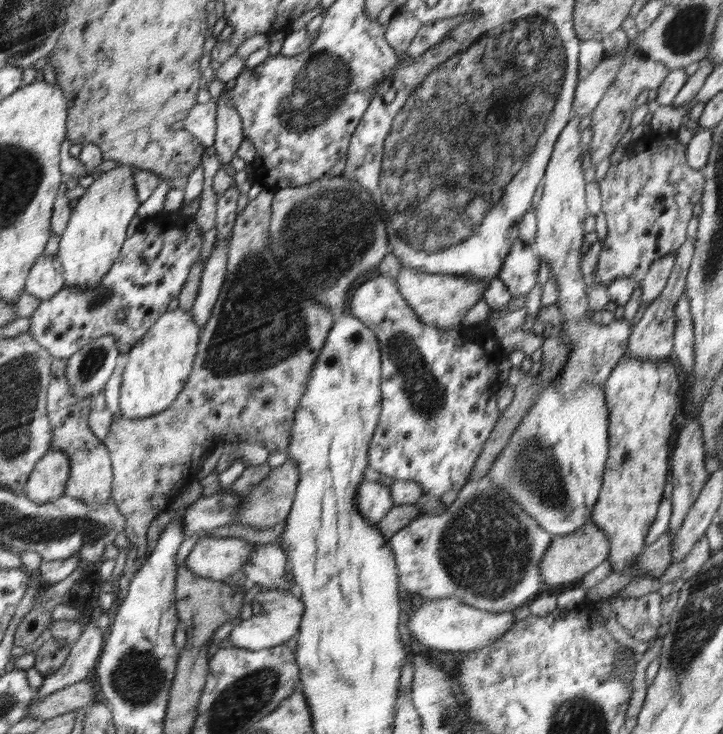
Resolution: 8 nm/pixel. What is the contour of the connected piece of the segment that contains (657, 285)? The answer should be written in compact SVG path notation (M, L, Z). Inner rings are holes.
M676 252L664 255L650 265L640 283L642 289L640 305L644 303L648 306L660 295L671 276L674 264L676 264Z

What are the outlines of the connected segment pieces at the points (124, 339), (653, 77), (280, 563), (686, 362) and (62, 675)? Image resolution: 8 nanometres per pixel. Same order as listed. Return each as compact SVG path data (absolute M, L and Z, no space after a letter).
M163 212L157 216L143 218L136 232L124 241L120 256L110 266L101 286L90 291L64 287L48 300L41 301L36 312L30 315L30 334L34 336L55 359L67 359L86 346L91 339L112 335L119 354L128 354L130 349L148 332L168 304L177 298L190 274L190 269L200 258L202 236L196 228L196 218L179 219L175 214Z
M628 56L624 60L625 64L620 68L616 79L608 86L608 90L606 90L592 112L592 119L589 125L592 132L594 132L589 146L592 165L597 166L601 160L604 160L616 150L620 139L629 129L633 111L638 108L635 103L638 94L644 92L644 90L658 88L671 72L662 62L654 62L653 60L641 59L636 56L634 58Z
M278 544L257 546L251 560L242 568L247 578L245 588L250 589L254 584L260 584L264 590L268 588L280 588L284 592L292 590L295 582L284 579L286 563L286 556Z
M685 293L680 296L674 308L676 328L673 336L673 351L678 362L688 374L694 370L694 323Z
M90 620L78 640L73 644L66 662L48 678L43 678L42 686L34 699L42 699L52 693L92 676L95 664L102 652L104 633Z

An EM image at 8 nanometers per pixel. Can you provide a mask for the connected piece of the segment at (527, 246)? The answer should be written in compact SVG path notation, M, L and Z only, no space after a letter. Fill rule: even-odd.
M520 239L514 241L497 274L497 278L510 291L512 301L520 296L527 298L530 290L536 286L540 263L531 243Z

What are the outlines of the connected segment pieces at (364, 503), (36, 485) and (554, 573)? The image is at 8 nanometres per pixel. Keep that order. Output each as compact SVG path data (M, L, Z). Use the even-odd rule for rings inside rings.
M364 480L357 493L357 508L368 521L376 524L394 508L390 487L382 485L379 481L368 482Z
M50 447L48 454L38 460L23 492L30 501L50 503L61 499L64 486L72 474L72 461L62 449Z
M590 521L569 535L555 535L540 562L543 585L547 590L552 586L558 586L558 584L583 578L596 566L605 562L608 556L609 543L606 534Z

